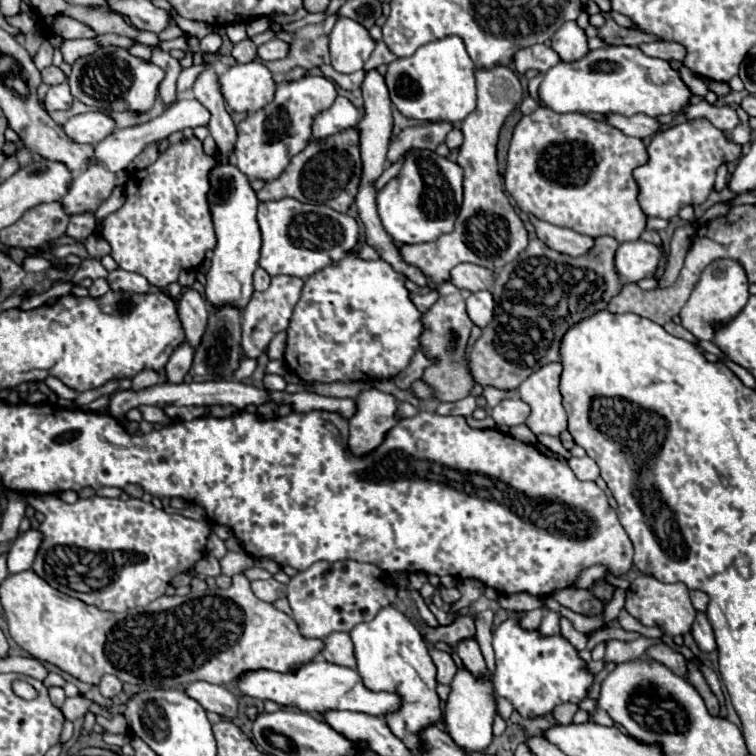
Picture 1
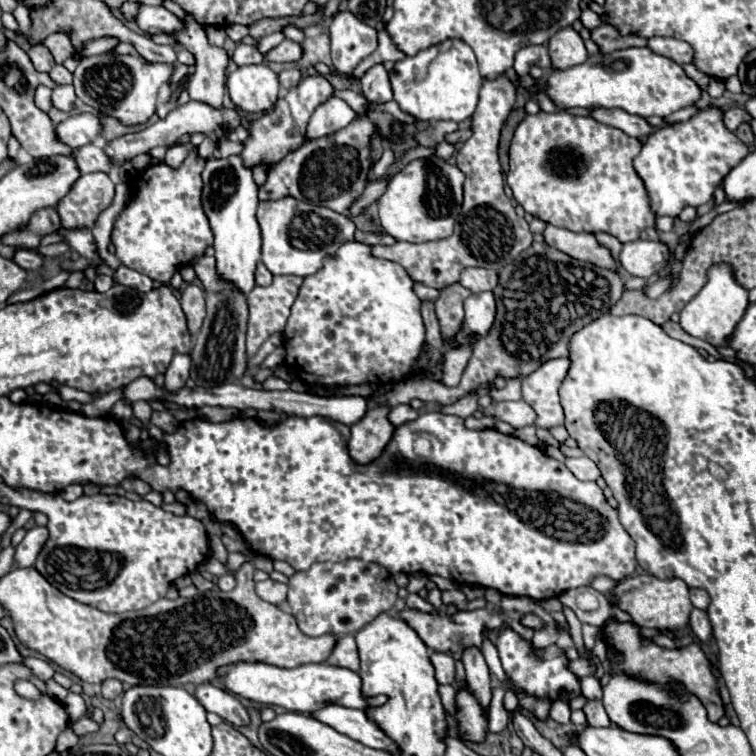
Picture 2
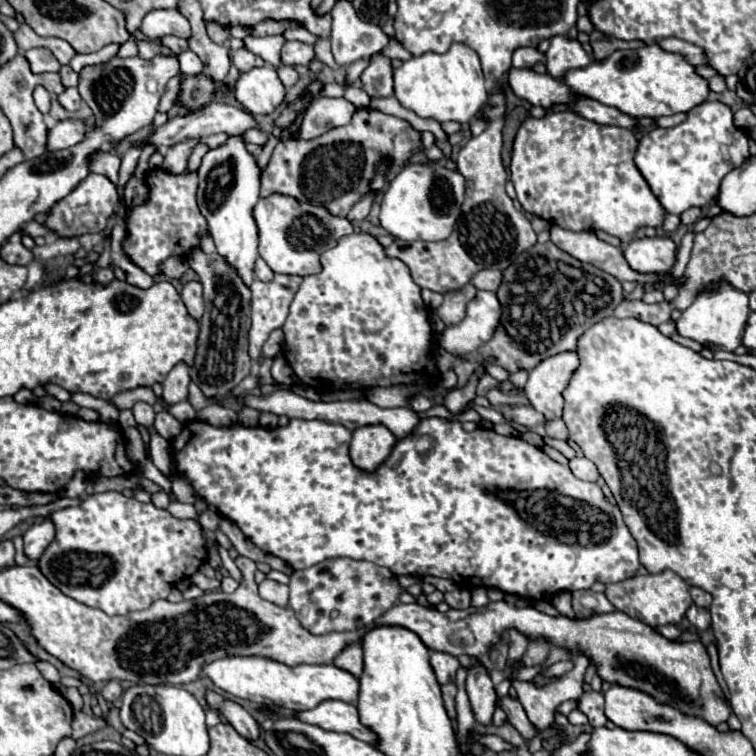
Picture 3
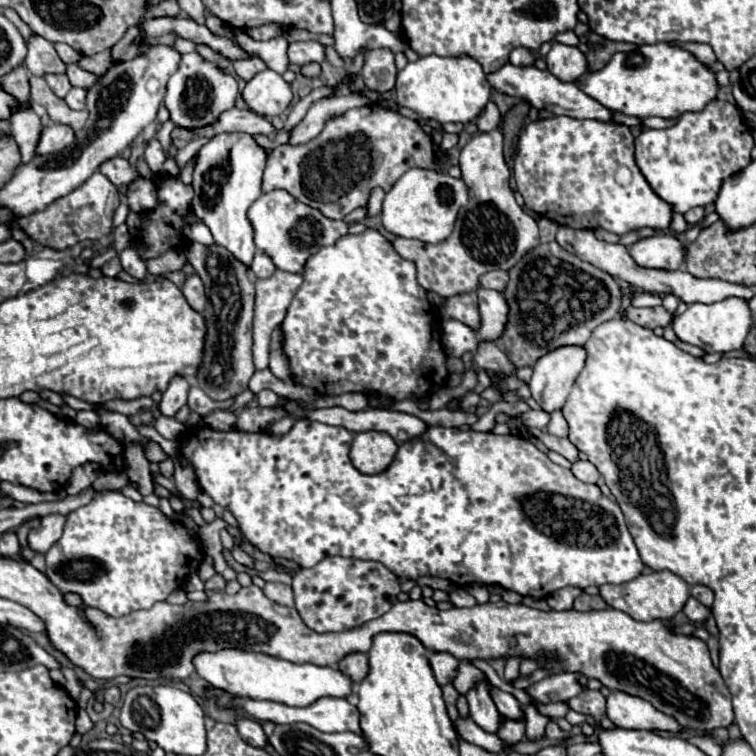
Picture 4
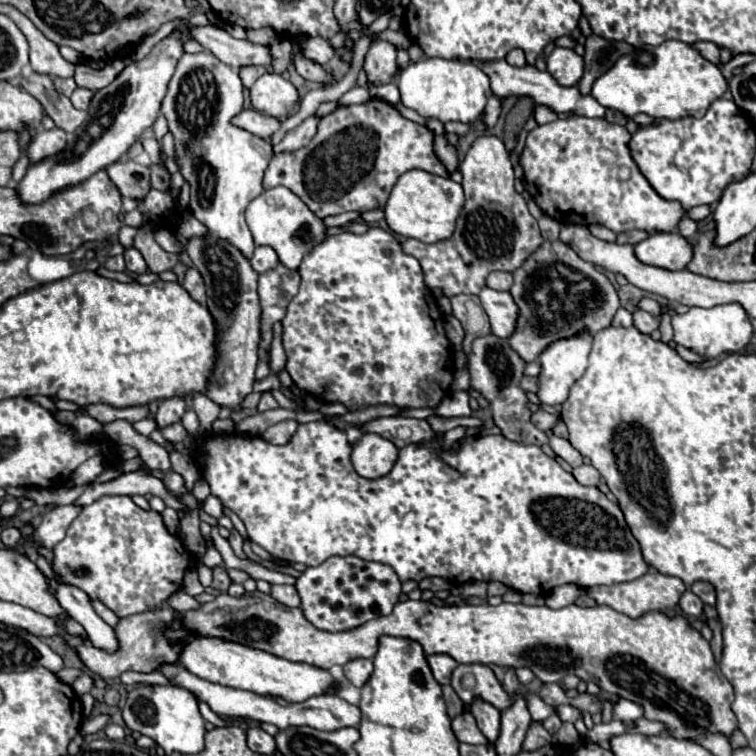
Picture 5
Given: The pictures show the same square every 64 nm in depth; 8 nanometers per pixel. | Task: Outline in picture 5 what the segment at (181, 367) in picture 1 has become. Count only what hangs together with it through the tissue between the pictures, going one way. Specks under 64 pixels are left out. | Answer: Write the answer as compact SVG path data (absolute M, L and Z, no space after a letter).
M172 396L172 398L164 398L158 406L156 412L156 422L158 426L166 426L166 424L174 424L182 418L182 414L186 412L186 398L184 396Z

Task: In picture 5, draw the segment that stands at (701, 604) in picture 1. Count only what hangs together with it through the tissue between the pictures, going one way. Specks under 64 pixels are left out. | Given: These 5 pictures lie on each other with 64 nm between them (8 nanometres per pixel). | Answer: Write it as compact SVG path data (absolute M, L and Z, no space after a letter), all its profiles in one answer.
M694 582L694 584L690 586L690 590L692 590L704 604L714 606L714 602L716 602L716 592L714 592L714 586L712 586L712 584L708 584L708 582Z

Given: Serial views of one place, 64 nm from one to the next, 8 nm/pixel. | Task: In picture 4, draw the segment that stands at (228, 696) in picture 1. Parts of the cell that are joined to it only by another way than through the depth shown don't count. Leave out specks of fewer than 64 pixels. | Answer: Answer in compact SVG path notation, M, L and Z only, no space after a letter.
M246 716L236 718L236 728L238 728L242 740L246 740L250 746L260 748L260 746L264 746L268 742L262 726L256 720L252 720L252 718L246 718Z

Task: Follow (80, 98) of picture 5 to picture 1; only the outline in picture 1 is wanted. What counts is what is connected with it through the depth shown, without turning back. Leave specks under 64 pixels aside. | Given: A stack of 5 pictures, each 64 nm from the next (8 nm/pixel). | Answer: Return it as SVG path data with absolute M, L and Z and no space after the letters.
M62 82L58 86L50 86L46 96L42 98L42 104L48 112L52 110L68 110L72 104L72 94L68 88L68 82Z

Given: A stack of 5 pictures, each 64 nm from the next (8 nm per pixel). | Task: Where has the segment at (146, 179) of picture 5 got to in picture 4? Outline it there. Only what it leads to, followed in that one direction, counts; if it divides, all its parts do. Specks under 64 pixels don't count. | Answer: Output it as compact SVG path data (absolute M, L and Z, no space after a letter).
M114 156L114 158L106 160L106 162L102 162L98 170L100 170L116 188L120 188L122 194L126 192L128 184L130 184L134 178L138 178L136 168L130 166L128 160L126 160L126 158L120 158L120 156Z

